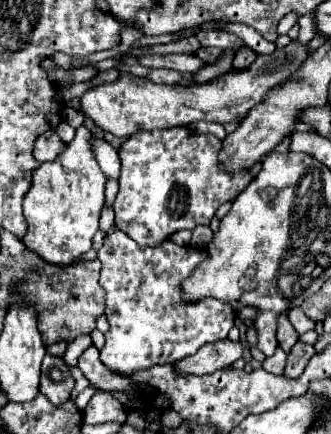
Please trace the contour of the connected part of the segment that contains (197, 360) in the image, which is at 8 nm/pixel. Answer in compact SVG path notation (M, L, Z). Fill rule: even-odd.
M228 339L216 341L212 345L204 345L192 357L184 357L184 361L174 363L176 373L180 375L204 375L214 373L218 369L230 367L244 353L242 343L232 343Z

